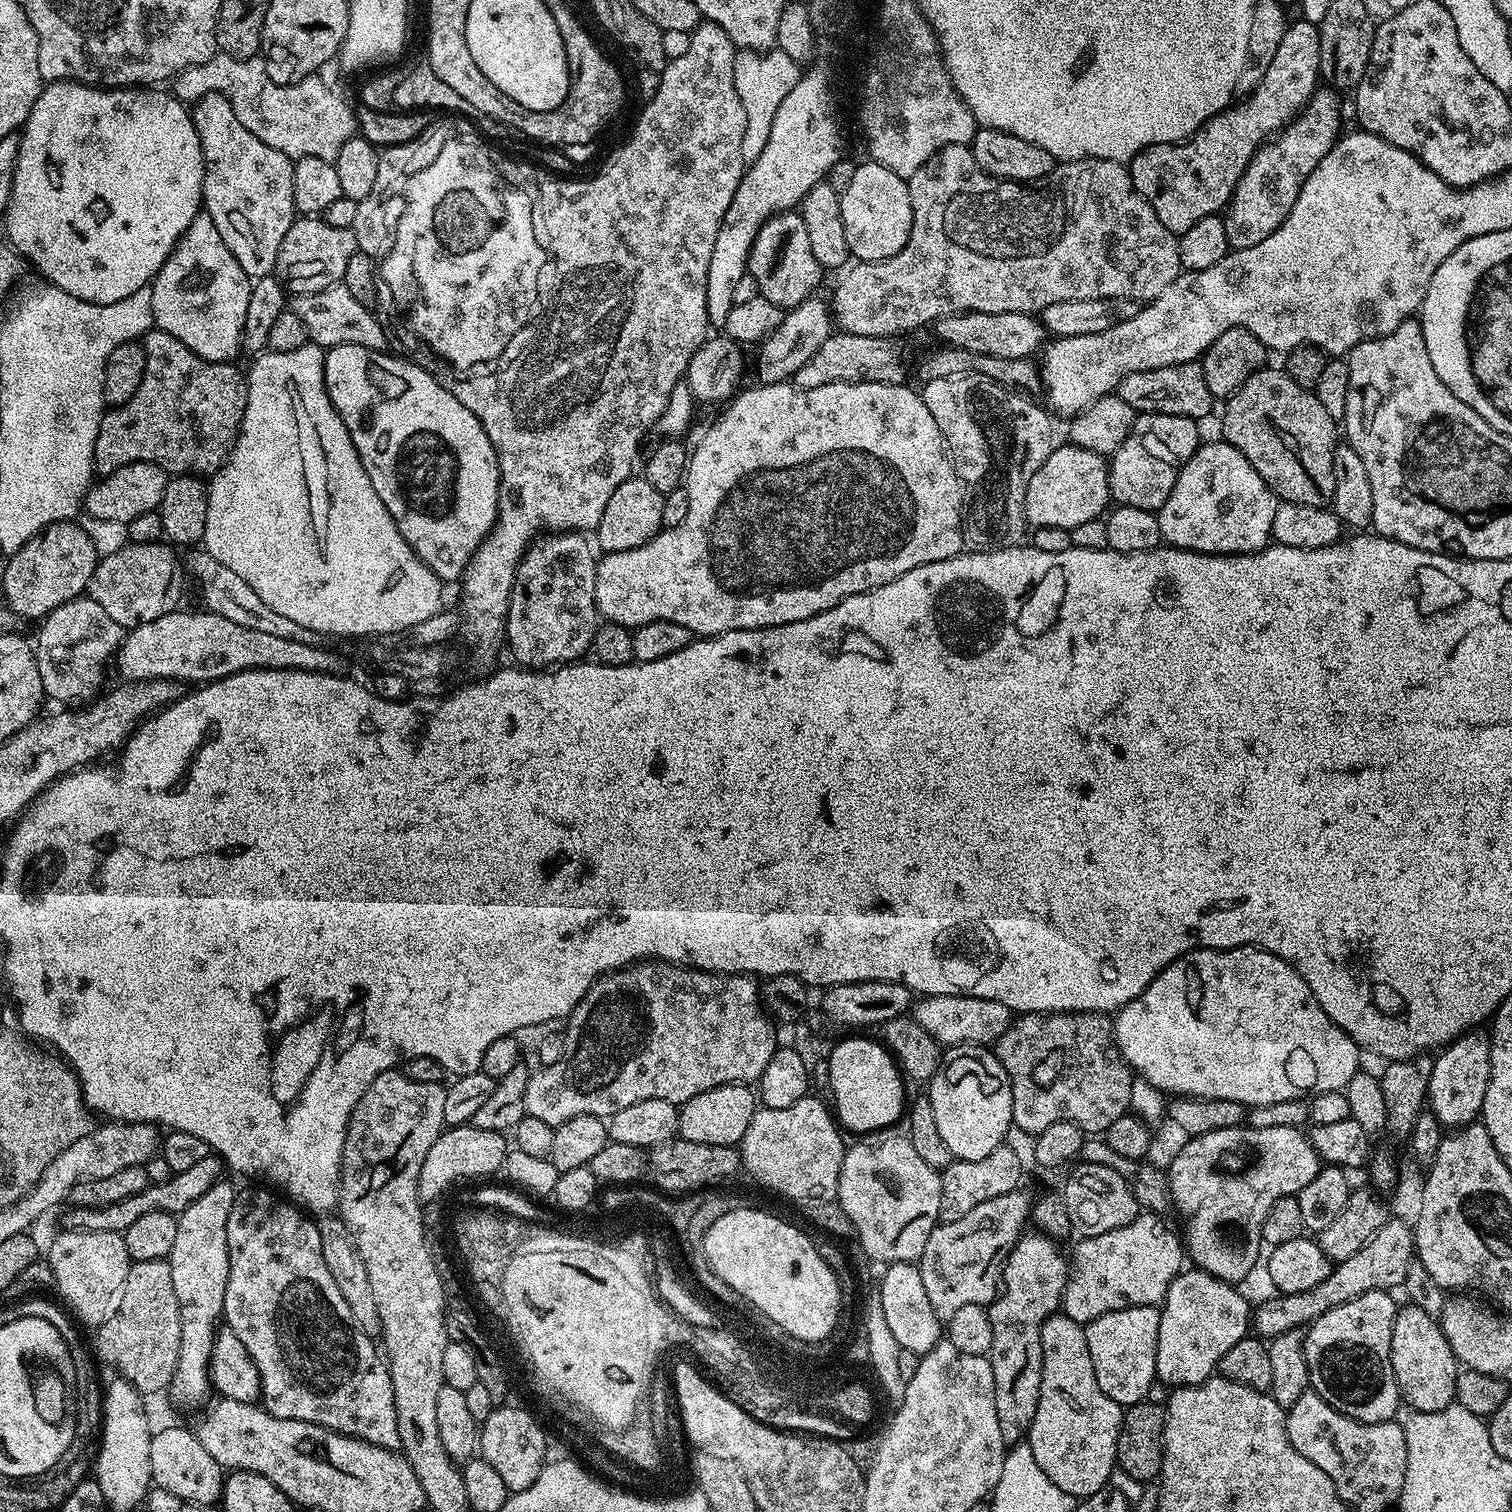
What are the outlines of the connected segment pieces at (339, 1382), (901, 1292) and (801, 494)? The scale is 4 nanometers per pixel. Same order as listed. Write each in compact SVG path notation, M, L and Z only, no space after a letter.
M264 1186L252 1187L256 1188L248 1188L245 1192L243 1190L237 1191L236 1201L233 1202L230 1210L230 1218L226 1218L226 1246L228 1247L230 1270L226 1282L222 1320L226 1327L234 1330L234 1334L240 1339L242 1346L246 1346L250 1358L256 1363L256 1369L260 1372L263 1408L274 1418L310 1422L323 1428L329 1428L331 1432L341 1432L344 1436L353 1436L356 1440L365 1440L376 1444L380 1448L399 1449L398 1418L394 1410L394 1386L390 1382L387 1363L382 1359L377 1345L376 1348L372 1345L375 1344L373 1337L362 1334L362 1330L358 1330L358 1326L354 1322L354 1314L350 1314L350 1306L346 1306L346 1298L342 1298L342 1290L338 1290L330 1270L326 1270L326 1258L322 1258L322 1240L319 1227L315 1223L311 1224L307 1220L309 1217L297 1205L281 1198L275 1191Z
M896 1263L889 1265L880 1282L878 1305L900 1348L912 1348L915 1353L924 1355L934 1348L944 1336L944 1324L934 1313L930 1298L926 1297L926 1288L922 1282L917 1265Z
M830 382L826 386L814 386L813 388L797 388L795 383L761 384L756 388L745 387L734 396L727 405L724 416L720 417L710 428L704 432L704 437L696 444L696 449L691 449L688 458L688 470L686 473L686 487L690 494L690 510L686 513L686 519L682 526L665 528L657 534L653 540L638 546L634 550L622 550L621 552L605 552L599 557L596 565L596 610L597 613L609 624L620 624L623 628L633 630L641 628L643 624L665 620L666 622L678 622L678 626L686 626L692 631L693 637L707 638L721 636L724 632L737 632L738 630L750 630L751 628L773 628L790 622L802 622L806 618L814 618L819 612L830 610L841 604L846 598L857 596L863 592L874 590L878 586L886 586L886 582L894 582L894 578L902 578L902 574L910 574L918 566L926 566L930 562L942 562L951 556L959 556L965 551L964 535L960 529L960 517L964 510L964 493L960 483L960 477L956 474L956 467L951 462L944 437L938 430L938 422L934 422L930 410L926 410L926 402L917 389L908 388L907 383L883 384L882 382Z

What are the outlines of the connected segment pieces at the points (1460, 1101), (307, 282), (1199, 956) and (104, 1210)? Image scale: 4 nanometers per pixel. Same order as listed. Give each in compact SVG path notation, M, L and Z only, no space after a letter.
M1484 1030L1463 1032L1457 1040L1444 1045L1439 1055L1433 1059L1428 1083L1427 1107L1436 1115L1438 1122L1445 1129L1463 1128L1465 1124L1473 1123L1483 1113L1489 1082L1489 1033Z
M304 214L292 223L290 230L286 230L286 238L282 238L282 246L278 246L274 272L289 293L314 294L343 281L346 265L357 250L352 228L330 226L319 215Z
M1245 946L1243 948L1196 948L1192 952L1177 958L1173 964L1167 964L1160 973L1146 986L1146 990L1136 1000L1131 1000L1125 1008L1115 1013L1112 1034L1116 1037L1116 1045L1120 1051L1120 1059L1132 1067L1139 1079L1150 1082L1159 1092L1171 1094L1173 1097L1196 1097L1198 1099L1230 1099L1245 1106L1269 1104L1270 1102L1286 1102L1311 1098L1317 1092L1338 1092L1344 1090L1356 1072L1361 1071L1360 1056L1362 1049L1339 1028L1318 1006L1318 998L1306 986L1302 974L1294 970L1282 958L1273 952L1265 952L1263 948Z
M209 1154L202 1158L202 1162L197 1162L190 1170L182 1170L175 1173L170 1178L170 1182L158 1182L149 1184L146 1190L138 1190L138 1194L130 1194L130 1198L122 1198L122 1202L110 1202L106 1206L97 1208L77 1208L69 1207L69 1212L64 1216L63 1227L70 1232L119 1232L130 1230L130 1226L138 1218L143 1218L145 1214L155 1212L171 1212L179 1214L186 1210L186 1206L198 1202L210 1186L214 1186L225 1175L226 1165L219 1156Z

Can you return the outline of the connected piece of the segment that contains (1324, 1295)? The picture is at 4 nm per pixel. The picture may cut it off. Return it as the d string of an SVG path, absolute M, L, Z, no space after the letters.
M1390 1218L1354 1254L1354 1258L1346 1258L1341 1264L1333 1267L1331 1274L1326 1277L1314 1290L1306 1290L1293 1296L1277 1295L1277 1300L1268 1300L1260 1309L1254 1312L1254 1332L1257 1337L1271 1338L1289 1332L1291 1328L1303 1329L1312 1323L1317 1316L1326 1310L1338 1306L1347 1300L1358 1298L1367 1292L1387 1292L1396 1290L1403 1285L1406 1270L1414 1262L1414 1228L1411 1223L1403 1224L1396 1218Z

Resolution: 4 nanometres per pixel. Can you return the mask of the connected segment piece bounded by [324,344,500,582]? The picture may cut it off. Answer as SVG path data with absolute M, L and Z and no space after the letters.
M347 344L329 348L324 354L324 385L334 410L338 410L354 442L354 450L358 450L358 458L366 474L370 474L370 482L374 482L374 490L378 490L378 498L382 498L382 506L390 510L390 518L398 526L402 538L406 538L406 542L416 551L416 556L420 561L430 566L430 570L434 570L437 580L441 582L459 581L464 575L466 566L471 562L473 554L478 550L478 546L496 525L496 515L500 509L500 467L496 451L490 438L486 438L486 430L482 430L482 422L478 422L478 418L474 418L474 414L470 414L470 410L466 410L466 406L462 406L462 402L458 402L458 398L454 398L450 390L443 388L435 375L431 376L426 369L419 368L418 365L411 364L408 360L399 360L396 356L388 355L387 351L375 352L366 346Z

